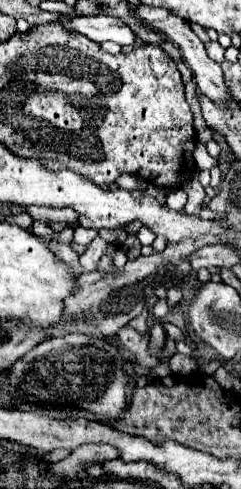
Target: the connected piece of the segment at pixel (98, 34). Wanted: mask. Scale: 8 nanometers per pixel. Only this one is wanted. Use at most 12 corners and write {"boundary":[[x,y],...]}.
{"boundary":[[113,16],[63,20],[69,34],[97,44],[133,44],[135,34]]}

